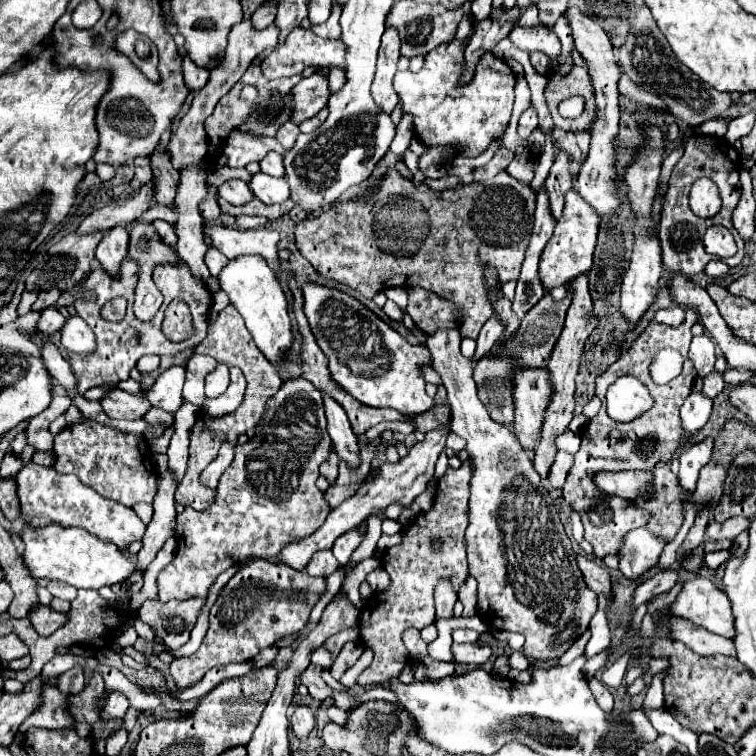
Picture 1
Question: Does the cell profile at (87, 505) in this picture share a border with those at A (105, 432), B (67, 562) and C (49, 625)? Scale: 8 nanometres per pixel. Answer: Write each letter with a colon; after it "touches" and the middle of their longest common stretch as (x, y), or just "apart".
A: touches (91, 487)
B: touches (78, 527)
C: apart

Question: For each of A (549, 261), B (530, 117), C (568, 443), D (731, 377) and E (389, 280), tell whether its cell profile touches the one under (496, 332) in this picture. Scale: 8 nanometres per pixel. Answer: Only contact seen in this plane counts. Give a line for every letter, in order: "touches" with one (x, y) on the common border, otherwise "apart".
A: apart
B: apart
C: apart
D: apart
E: touches (482, 326)

